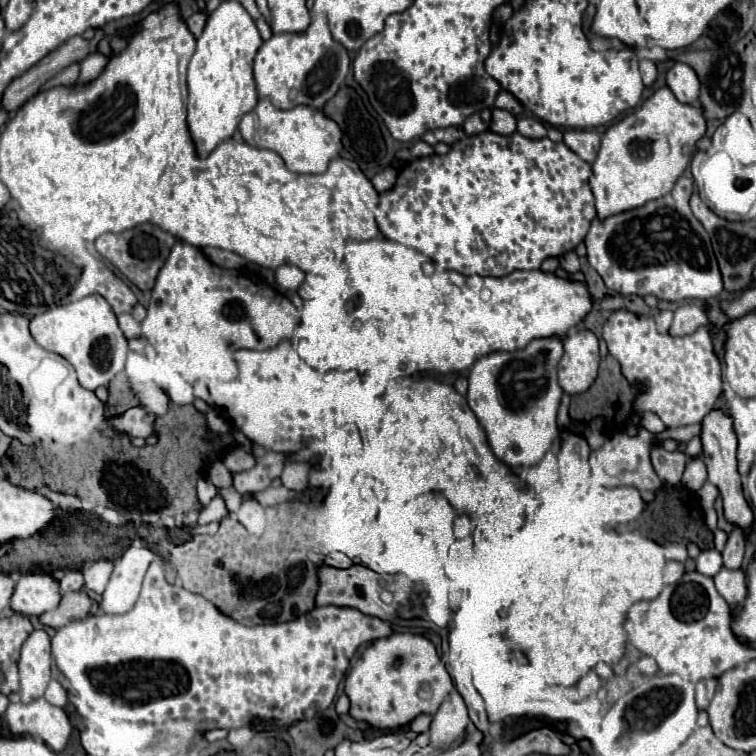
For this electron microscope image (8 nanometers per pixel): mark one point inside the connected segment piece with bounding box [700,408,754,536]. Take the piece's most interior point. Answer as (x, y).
(719, 441)

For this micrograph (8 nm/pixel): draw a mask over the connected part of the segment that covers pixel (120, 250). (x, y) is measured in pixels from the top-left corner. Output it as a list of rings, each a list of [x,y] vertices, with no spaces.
[[[140,224],[132,230],[124,230],[120,234],[104,234],[96,240],[96,250],[108,258],[132,284],[136,284],[142,292],[152,290],[156,282],[156,274],[160,272],[160,266],[164,266],[170,248],[174,246],[176,238],[172,234],[160,230],[158,226],[152,224]]]

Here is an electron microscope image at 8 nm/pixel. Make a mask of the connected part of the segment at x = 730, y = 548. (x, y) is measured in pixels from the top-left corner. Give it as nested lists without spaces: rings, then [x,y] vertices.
[[[734,528],[728,536],[726,548],[722,550],[722,558],[724,558],[724,568],[728,570],[738,570],[744,558],[744,548],[746,548],[746,540],[740,528]]]

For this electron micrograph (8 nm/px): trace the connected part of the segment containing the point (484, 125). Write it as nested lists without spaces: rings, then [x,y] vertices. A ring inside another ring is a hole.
[[[482,110],[480,114],[472,114],[472,118],[466,118],[462,128],[466,134],[480,134],[488,130],[488,122],[490,122],[490,110]]]

